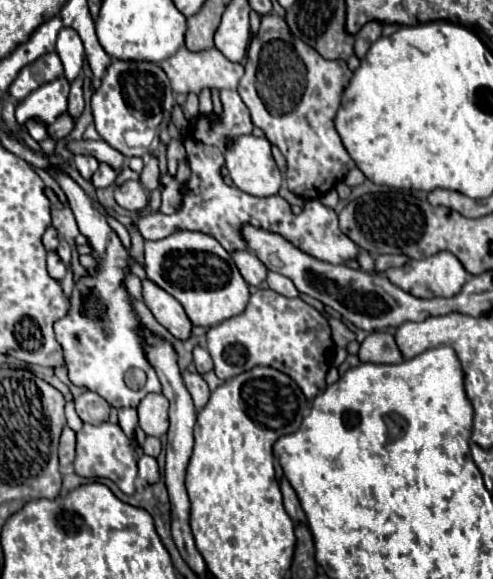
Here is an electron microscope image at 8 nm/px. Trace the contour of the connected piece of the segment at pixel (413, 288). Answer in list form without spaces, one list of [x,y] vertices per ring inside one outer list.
[[[438,252],[438,254],[428,256],[428,258],[422,258],[422,260],[408,260],[400,268],[388,268],[384,272],[384,276],[394,286],[410,292],[412,296],[430,300],[430,298],[438,298],[438,296],[444,296],[444,298],[456,296],[462,290],[462,286],[466,284],[468,272],[464,270],[464,266],[460,264],[460,260],[454,254],[450,254],[450,252]]]

